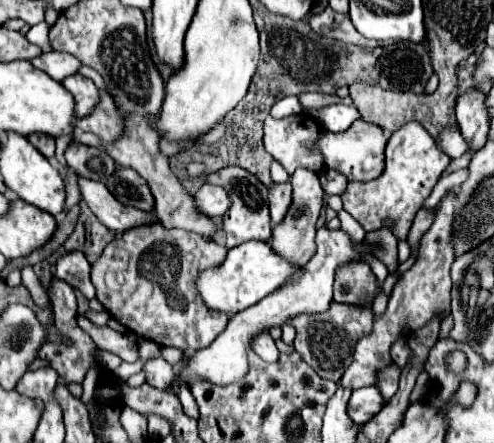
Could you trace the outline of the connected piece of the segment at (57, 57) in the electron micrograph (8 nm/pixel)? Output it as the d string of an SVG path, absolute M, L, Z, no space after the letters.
M52 51L52 53L42 53L40 57L36 57L32 61L32 65L44 73L48 73L54 81L62 81L74 73L78 73L80 69L80 61L70 55L70 53L60 53L60 51Z

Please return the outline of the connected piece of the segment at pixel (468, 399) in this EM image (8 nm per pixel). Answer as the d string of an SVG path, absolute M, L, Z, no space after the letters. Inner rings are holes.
M462 381L456 395L454 395L454 403L462 405L462 407L470 407L474 403L474 399L476 399L476 393L478 393L478 389L476 389L474 383Z

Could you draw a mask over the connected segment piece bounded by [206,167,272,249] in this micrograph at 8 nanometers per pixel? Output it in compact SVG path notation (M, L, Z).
M226 167L218 173L208 175L206 181L212 183L212 185L224 187L228 191L230 199L232 199L232 207L222 219L228 249L232 249L240 243L246 243L250 239L258 239L258 241L268 241L270 239L272 229L270 229L270 211L266 207L266 203L268 203L268 187L266 185L262 185L254 175L250 175L242 167Z

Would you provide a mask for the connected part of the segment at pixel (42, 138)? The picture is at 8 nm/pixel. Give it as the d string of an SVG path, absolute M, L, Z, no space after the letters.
M28 135L28 141L46 157L46 159L54 159L54 139L50 139L48 135Z

